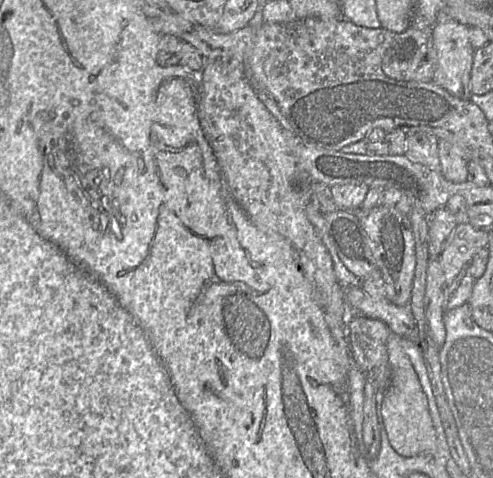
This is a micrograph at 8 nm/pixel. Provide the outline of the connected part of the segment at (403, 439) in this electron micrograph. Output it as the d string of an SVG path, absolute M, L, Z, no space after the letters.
M391 334L387 349L391 369L390 383L382 395L381 415L388 440L396 453L413 457L435 449L437 436L429 412L427 397L415 369L401 346L401 337Z

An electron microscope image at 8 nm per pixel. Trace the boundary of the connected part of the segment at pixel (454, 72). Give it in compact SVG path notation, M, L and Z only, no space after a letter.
M454 18L440 19L432 27L432 44L436 51L437 68L433 81L460 100L470 100L470 74L474 49L469 41L469 26Z

